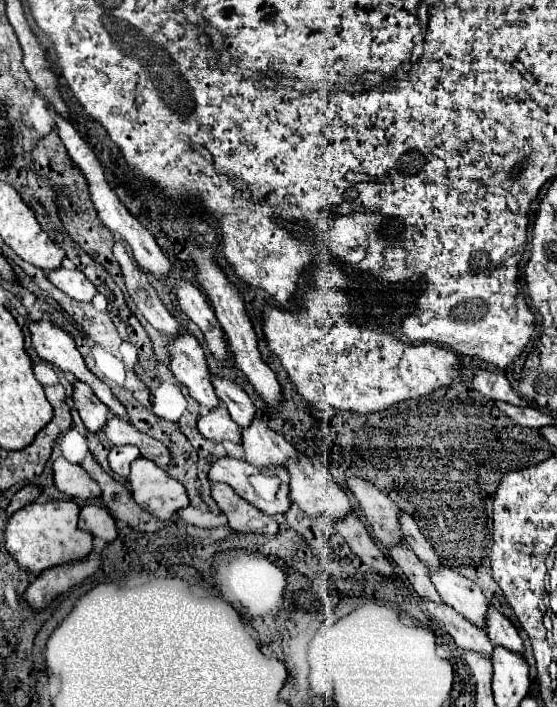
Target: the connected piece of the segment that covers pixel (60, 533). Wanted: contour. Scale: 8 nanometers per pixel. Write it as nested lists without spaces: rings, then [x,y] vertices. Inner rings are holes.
[[[49,500],[43,504],[33,502],[17,510],[5,526],[5,546],[9,554],[23,570],[33,572],[35,576],[47,568],[87,558],[93,550],[93,536],[77,528],[79,510],[81,508],[71,500]]]

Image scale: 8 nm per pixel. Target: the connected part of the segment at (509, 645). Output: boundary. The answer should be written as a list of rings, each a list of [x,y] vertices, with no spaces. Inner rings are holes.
[[[493,606],[489,608],[489,614],[487,614],[487,636],[491,638],[491,642],[495,646],[515,650],[517,654],[525,652],[517,628],[501,612],[497,612]]]

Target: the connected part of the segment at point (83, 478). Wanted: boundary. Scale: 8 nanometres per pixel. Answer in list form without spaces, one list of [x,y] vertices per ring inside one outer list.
[[[63,456],[55,460],[53,476],[55,476],[57,490],[71,496],[71,498],[87,500],[87,498],[99,498],[101,496],[99,484],[81,466],[67,462]]]

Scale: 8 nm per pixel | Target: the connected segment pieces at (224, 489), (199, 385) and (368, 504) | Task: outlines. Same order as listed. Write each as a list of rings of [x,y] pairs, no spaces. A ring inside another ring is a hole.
[[[213,484],[211,488],[213,500],[221,508],[221,512],[229,518],[229,526],[237,532],[253,532],[253,534],[277,534],[279,526],[273,516],[257,510],[227,484]]]
[[[183,332],[167,348],[173,356],[171,372],[181,384],[187,386],[191,398],[195,398],[207,410],[219,406],[219,398],[211,386],[211,372],[199,342],[189,332]]]
[[[349,478],[347,486],[359,500],[365,520],[371,524],[377,542],[387,548],[401,544],[403,532],[399,526],[399,508],[371,482],[365,482],[361,478]]]

